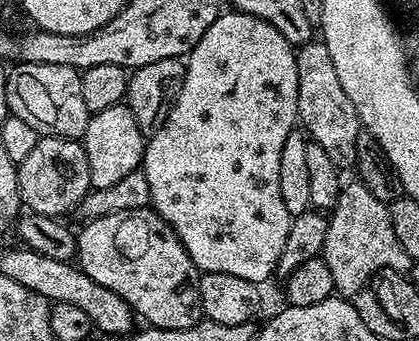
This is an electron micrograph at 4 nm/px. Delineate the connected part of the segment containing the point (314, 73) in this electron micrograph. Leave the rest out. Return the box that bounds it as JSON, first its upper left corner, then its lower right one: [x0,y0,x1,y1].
[295,41,361,167]

